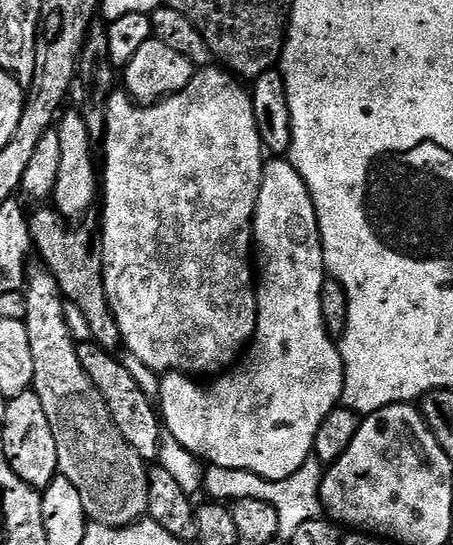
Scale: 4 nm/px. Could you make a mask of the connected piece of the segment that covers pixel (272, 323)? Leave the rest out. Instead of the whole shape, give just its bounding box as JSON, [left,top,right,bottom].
[158,161,344,482]

